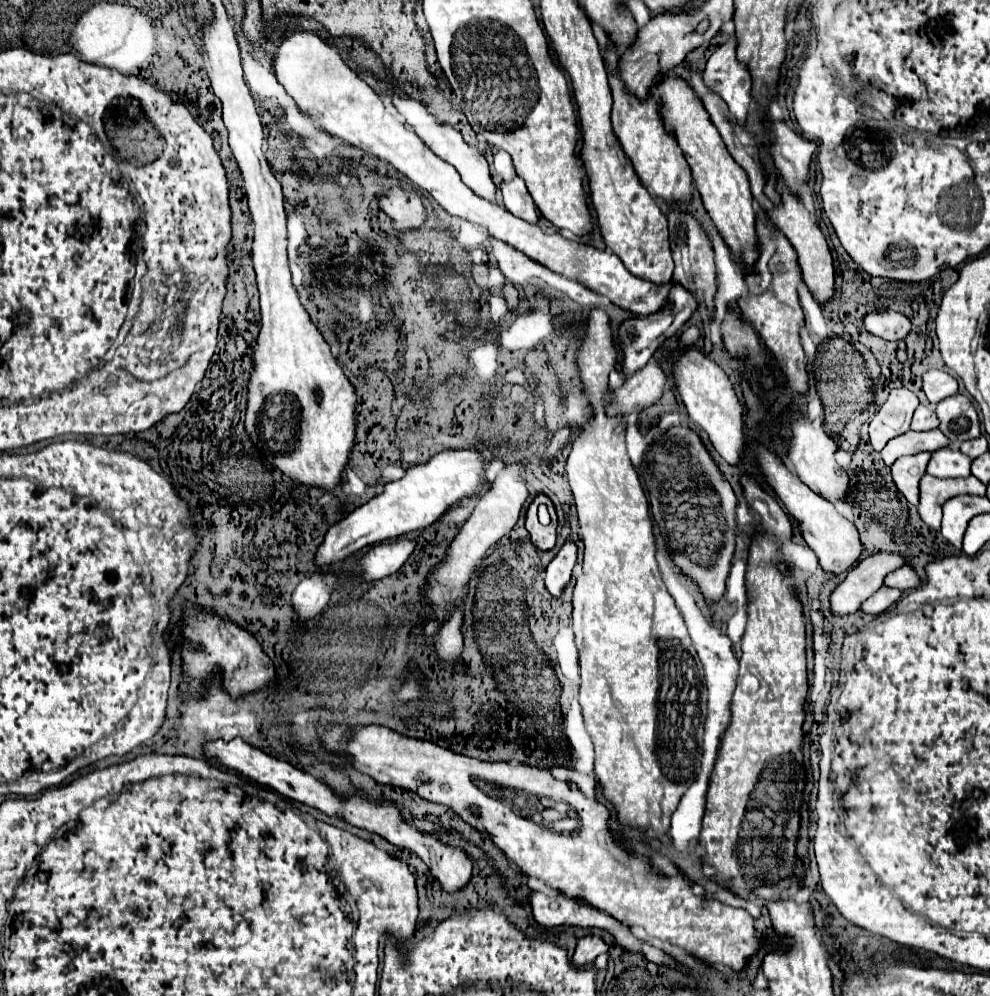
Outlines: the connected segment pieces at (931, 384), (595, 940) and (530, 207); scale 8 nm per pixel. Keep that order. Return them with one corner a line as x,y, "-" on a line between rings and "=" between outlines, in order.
930,370
924,374
924,392
930,404
938,404
940,400
958,392
958,382
948,372
=
594,934
584,936
578,940
578,946
572,956
572,964
578,968
590,966
604,952
608,952
608,944
604,944
604,940
600,936
594,936
=
518,176
512,182
502,182
500,190
502,190
504,206
508,212
512,212
514,216
518,216
530,224
538,224
540,218
538,218
538,210
534,206
534,200

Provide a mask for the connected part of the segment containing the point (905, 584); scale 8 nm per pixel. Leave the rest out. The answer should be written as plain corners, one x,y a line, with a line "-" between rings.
906,564
904,568
898,568
896,572
888,574
886,580
884,580
884,584
890,586
890,588
900,588
900,590
906,592
906,590
914,590
914,588
918,588
918,586
922,584
922,580
920,580
916,568
910,566
910,564

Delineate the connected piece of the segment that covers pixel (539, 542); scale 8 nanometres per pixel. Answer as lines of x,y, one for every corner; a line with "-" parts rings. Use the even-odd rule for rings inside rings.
544,494
536,496
534,502
528,506
528,512
526,512
526,530
528,530
530,540
534,542
536,548
540,548
540,550
550,550
550,548
554,546
554,542
556,542
556,512
554,512
552,500
548,500
-
542,502
548,506
550,516
552,516
552,522
550,522
548,526
542,526
542,524
538,522
538,516
536,516
538,506
540,506

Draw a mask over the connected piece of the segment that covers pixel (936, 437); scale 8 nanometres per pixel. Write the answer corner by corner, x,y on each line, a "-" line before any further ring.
938,428
936,430
928,430
928,432
908,430
906,434
896,436
894,440
890,440
884,446
882,458
884,458
886,466
892,466
894,460
900,458
900,456
910,456
910,454
936,450
936,448
946,448
946,446
952,446
952,440
948,440

